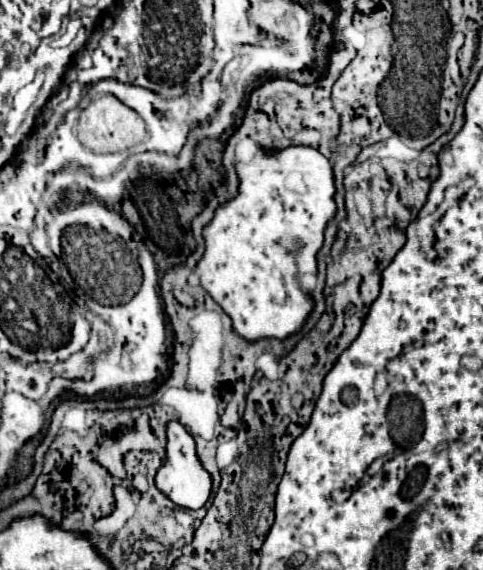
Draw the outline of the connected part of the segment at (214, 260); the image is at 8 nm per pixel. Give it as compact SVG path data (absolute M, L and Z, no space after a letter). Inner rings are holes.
M293 146L281 152L259 150L251 164L237 164L241 178L239 196L215 212L213 222L203 230L207 248L197 264L195 274L213 300L225 308L233 322L233 330L249 344L259 340L287 340L295 336L309 320L313 300L299 286L299 278L307 272L317 274L317 252L323 246L323 232L335 218L335 176L331 162L315 148Z

